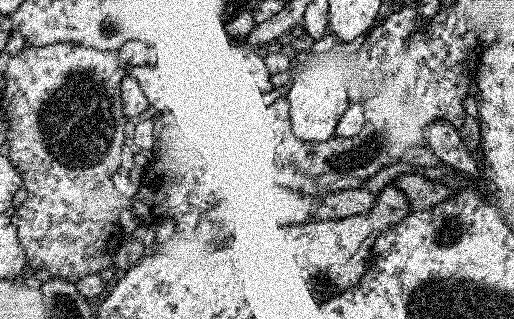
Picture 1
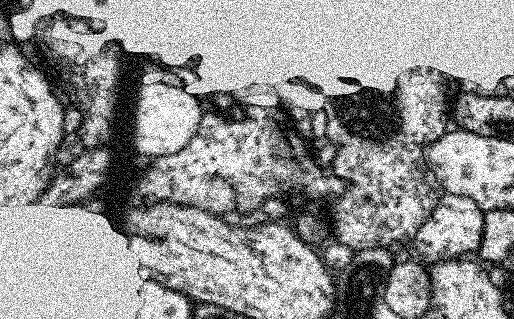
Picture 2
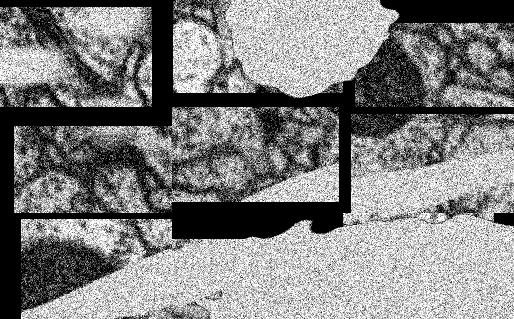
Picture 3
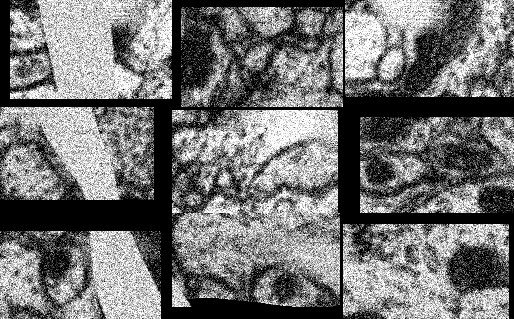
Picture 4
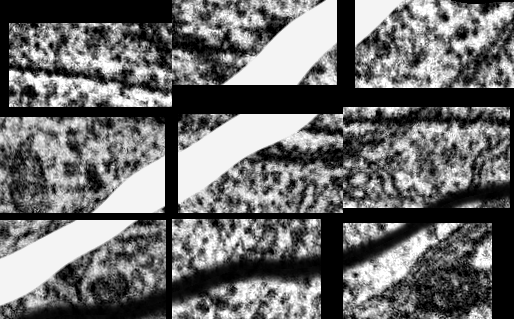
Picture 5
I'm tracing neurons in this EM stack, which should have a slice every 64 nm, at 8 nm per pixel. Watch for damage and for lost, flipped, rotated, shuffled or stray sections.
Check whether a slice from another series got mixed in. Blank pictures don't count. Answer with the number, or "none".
5

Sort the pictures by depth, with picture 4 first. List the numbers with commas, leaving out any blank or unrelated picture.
4, 2, 1, 3

